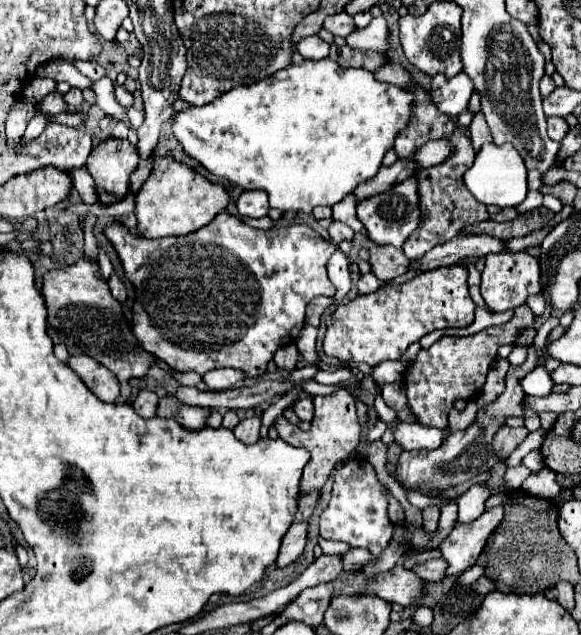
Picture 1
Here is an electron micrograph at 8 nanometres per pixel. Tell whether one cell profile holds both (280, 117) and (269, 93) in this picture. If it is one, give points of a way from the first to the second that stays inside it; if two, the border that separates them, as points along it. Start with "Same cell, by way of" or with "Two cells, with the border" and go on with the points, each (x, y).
Same cell, by way of (280, 96)

